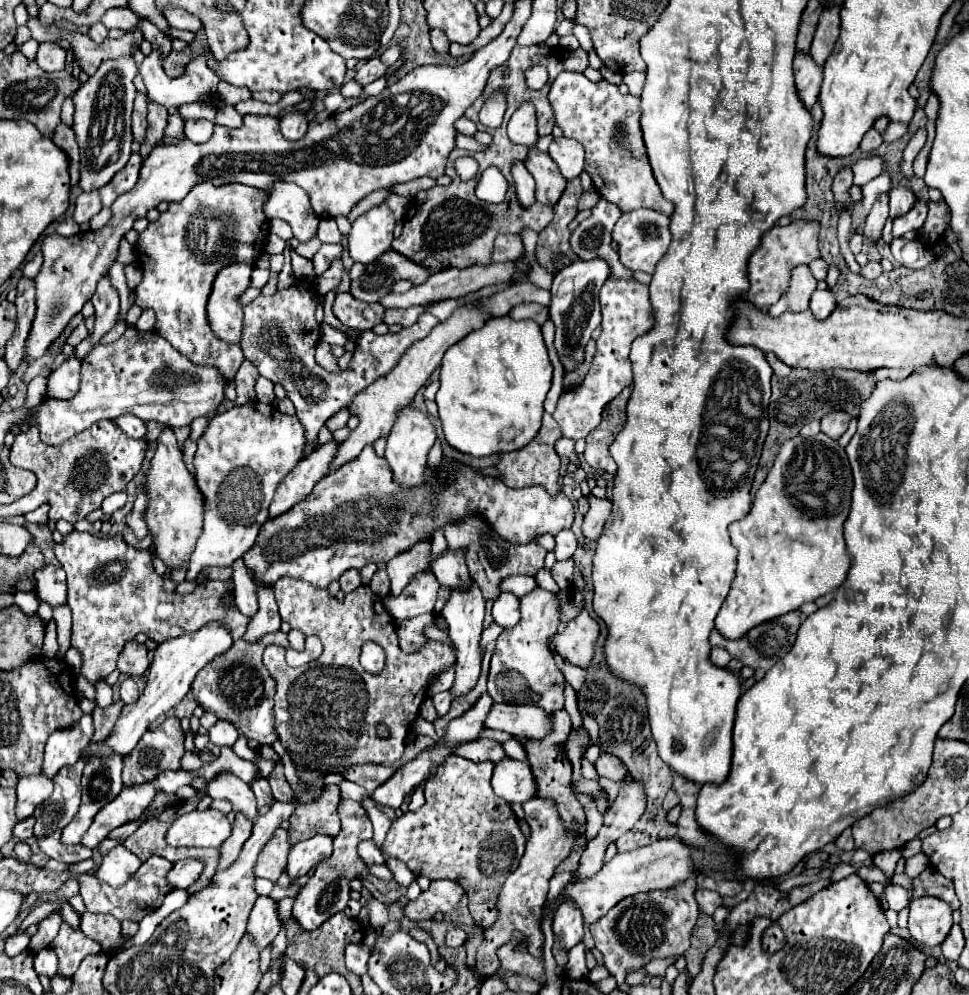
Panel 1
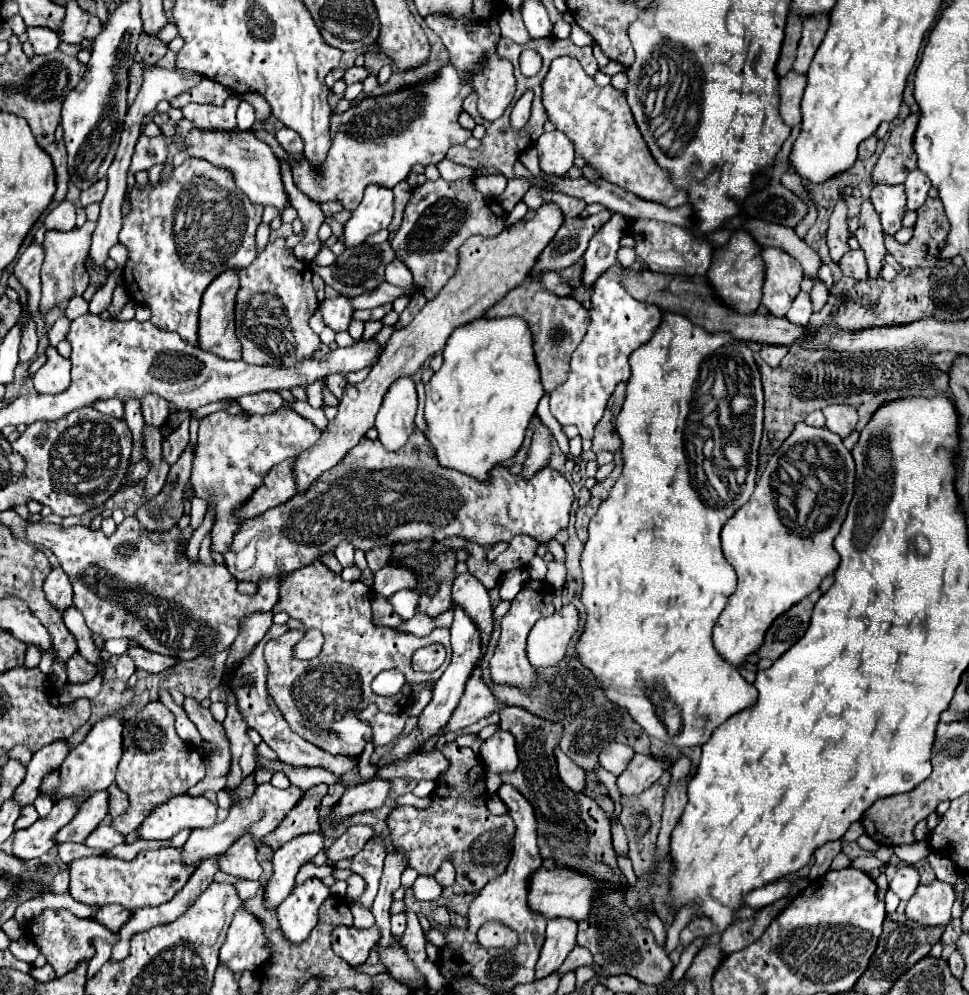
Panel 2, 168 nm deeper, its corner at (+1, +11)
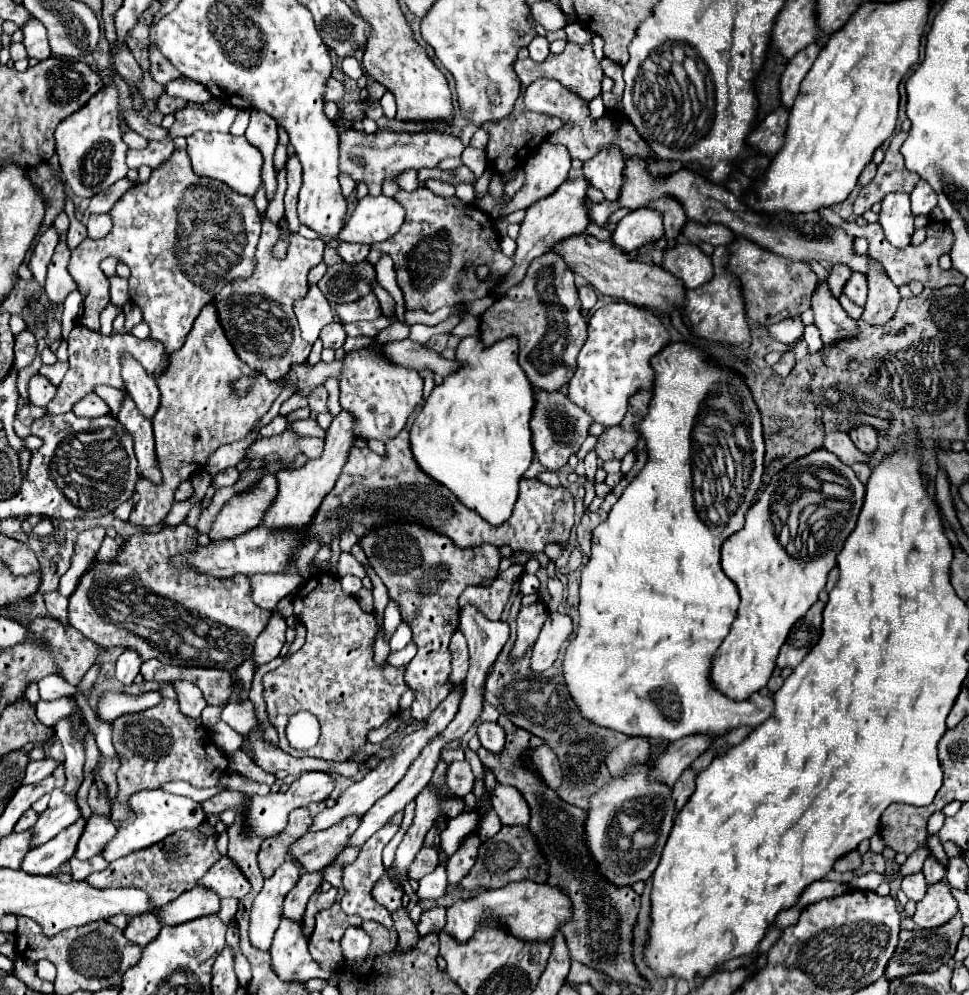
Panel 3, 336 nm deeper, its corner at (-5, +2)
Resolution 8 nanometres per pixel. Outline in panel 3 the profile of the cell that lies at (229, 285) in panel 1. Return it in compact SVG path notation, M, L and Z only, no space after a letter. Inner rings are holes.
M214 304L202 308L184 346L170 354L170 364L166 372L156 378L156 384L160 390L160 408L154 414L152 428L154 452L158 452L158 468L162 468L162 484L138 480L132 496L134 508L128 518L130 524L144 528L160 524L174 504L174 490L178 484L202 470L218 446L242 440L282 392L278 382L268 382L266 376L252 370L236 356L218 322ZM242 376L258 376L258 384L254 384L246 396L234 392L234 380Z

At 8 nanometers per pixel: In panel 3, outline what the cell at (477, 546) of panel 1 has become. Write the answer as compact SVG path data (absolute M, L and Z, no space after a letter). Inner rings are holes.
M516 564L516 566L510 566L508 570L504 570L502 578L496 578L486 588L482 588L482 586L466 588L466 592L460 596L460 608L464 608L466 604L474 604L474 608L478 608L478 612L482 612L488 620L500 620L502 610L510 598L512 586L520 578L522 572L524 572L524 568L520 564Z

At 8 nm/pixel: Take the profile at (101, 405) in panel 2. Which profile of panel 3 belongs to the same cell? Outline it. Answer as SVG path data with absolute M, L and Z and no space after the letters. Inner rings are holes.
M90 394L82 400L78 400L78 404L74 404L72 412L76 416L84 416L84 418L98 418L98 416L110 414L110 408L102 398L98 398L96 394Z

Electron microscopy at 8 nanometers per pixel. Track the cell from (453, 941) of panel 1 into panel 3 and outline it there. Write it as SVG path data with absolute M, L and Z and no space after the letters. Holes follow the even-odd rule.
M430 908L426 912L422 912L416 928L418 928L418 934L424 936L424 934L430 934L430 932L440 932L446 924L446 910L444 908Z

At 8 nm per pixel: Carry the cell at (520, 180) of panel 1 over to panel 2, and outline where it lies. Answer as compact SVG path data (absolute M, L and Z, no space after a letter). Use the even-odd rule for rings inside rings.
M520 199L520 201L516 203L516 207L510 211L510 219L506 221L506 227L511 227L516 221L520 221L520 219L526 215L526 211L528 211L528 207L526 207L526 203Z

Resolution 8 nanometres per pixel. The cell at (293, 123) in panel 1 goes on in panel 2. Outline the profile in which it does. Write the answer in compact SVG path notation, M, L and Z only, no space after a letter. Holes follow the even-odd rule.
M282 127L276 131L276 139L278 143L294 155L294 161L302 159L302 149L304 149L304 141L300 139L300 135L296 135L296 131L292 131L290 127Z

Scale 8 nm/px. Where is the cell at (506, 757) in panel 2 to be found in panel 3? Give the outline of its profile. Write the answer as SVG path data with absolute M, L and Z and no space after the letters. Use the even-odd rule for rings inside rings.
M482 722L482 724L478 726L476 734L478 734L478 738L480 738L480 742L482 742L482 746L484 746L486 750L500 752L500 750L504 748L506 736L504 736L504 730L502 730L498 724L494 724L494 722Z

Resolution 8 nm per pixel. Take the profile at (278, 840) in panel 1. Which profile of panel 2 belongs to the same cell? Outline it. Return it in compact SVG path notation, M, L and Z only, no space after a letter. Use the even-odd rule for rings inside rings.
M242 835L220 859L220 871L244 879L260 879L262 865L258 863L258 841L252 835Z

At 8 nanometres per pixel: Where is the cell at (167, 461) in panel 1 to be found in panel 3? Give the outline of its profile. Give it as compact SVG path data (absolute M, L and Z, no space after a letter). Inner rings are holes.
M122 356L122 380L126 380L126 392L136 402L138 410L152 418L158 410L158 386L152 376L132 356Z

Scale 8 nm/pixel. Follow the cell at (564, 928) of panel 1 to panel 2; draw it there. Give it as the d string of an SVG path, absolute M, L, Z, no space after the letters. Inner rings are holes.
M548 919L546 941L536 963L536 979L542 979L556 971L568 953L576 947L578 921L574 919Z

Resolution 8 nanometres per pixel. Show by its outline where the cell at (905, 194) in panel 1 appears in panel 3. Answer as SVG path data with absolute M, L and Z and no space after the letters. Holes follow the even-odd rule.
M888 194L882 200L880 224L884 228L886 240L892 246L898 246L898 248L908 246L914 234L914 216L910 212L910 196L908 194Z

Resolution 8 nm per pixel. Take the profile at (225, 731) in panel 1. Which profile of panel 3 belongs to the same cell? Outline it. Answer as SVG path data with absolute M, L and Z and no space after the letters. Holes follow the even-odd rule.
M174 680L172 686L176 690L176 696L178 696L178 704L180 704L182 714L192 716L192 718L200 718L200 712L206 706L206 700L204 700L200 688L196 684L188 682L188 680L184 680L184 682Z

